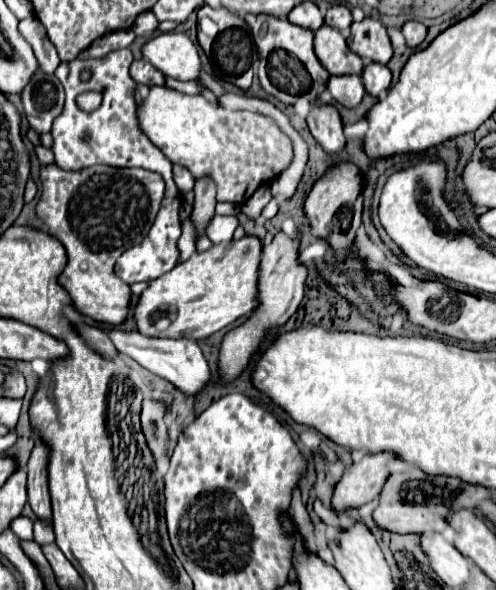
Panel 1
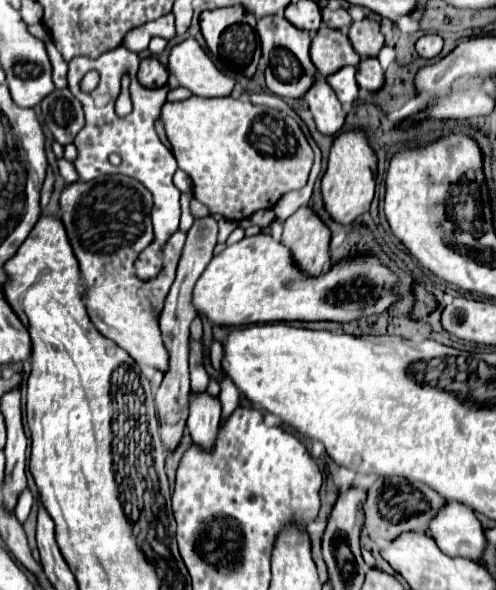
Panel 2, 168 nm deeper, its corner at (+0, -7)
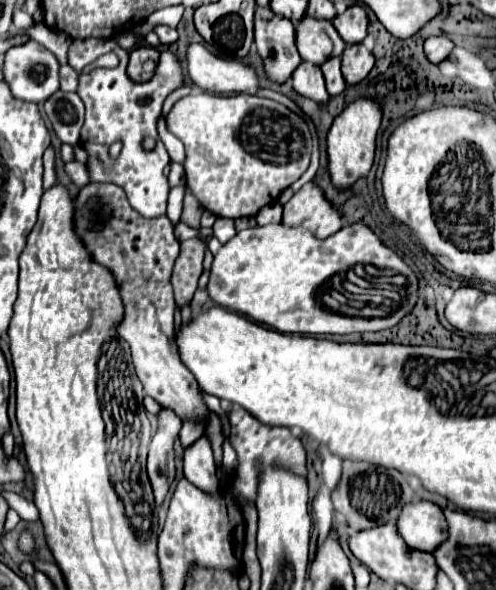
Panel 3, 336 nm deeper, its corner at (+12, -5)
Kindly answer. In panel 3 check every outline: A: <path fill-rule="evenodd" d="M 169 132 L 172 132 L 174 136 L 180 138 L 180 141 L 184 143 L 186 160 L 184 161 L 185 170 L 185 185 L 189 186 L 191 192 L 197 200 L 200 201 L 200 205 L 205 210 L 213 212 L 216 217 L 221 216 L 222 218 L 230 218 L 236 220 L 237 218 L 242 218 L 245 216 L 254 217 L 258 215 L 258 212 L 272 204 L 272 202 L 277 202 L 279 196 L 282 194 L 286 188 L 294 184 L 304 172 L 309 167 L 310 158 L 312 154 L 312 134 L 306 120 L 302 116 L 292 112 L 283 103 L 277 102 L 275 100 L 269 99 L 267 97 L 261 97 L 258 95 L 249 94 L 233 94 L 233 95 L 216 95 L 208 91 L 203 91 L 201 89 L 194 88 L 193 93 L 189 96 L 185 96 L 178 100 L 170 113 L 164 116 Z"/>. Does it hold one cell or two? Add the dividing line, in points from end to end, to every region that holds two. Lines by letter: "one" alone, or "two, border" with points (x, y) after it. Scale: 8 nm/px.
A: one

